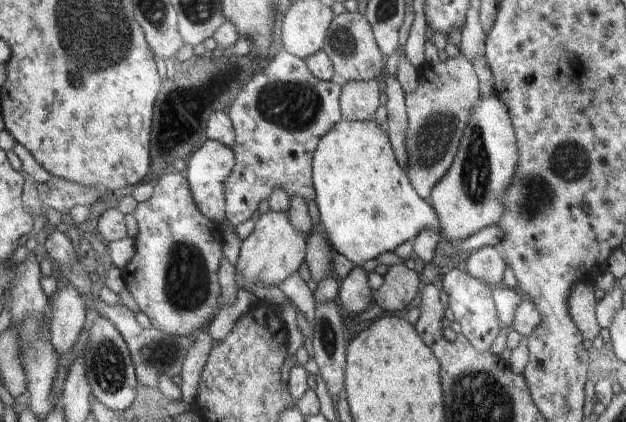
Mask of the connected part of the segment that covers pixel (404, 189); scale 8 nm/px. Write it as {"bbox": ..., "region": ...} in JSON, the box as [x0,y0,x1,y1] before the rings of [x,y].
{"bbox":[311,119,442,265],"region":[[[342,119],[320,137],[311,162],[312,180],[320,212],[322,228],[326,230],[328,244],[338,254],[346,256],[354,265],[376,258],[386,252],[394,252],[403,242],[416,238],[422,230],[432,230],[442,235],[436,212],[431,203],[418,196],[398,164],[390,144],[387,130],[375,119],[369,121],[347,121]]]}

